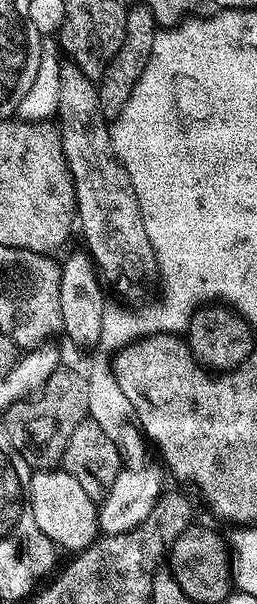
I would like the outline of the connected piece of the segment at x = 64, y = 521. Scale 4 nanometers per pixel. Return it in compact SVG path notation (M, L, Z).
M37 470L29 487L31 510L35 514L35 523L39 530L51 538L58 549L70 548L76 554L88 548L99 536L99 504L87 498L83 486L63 470Z

